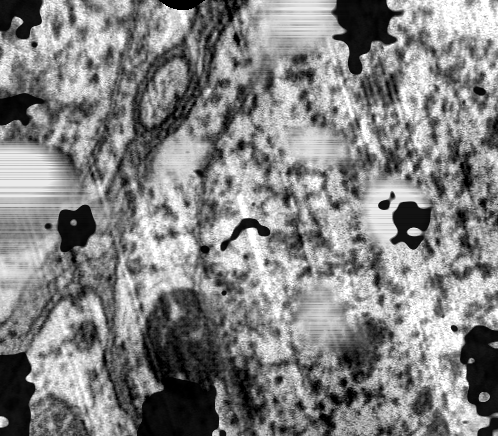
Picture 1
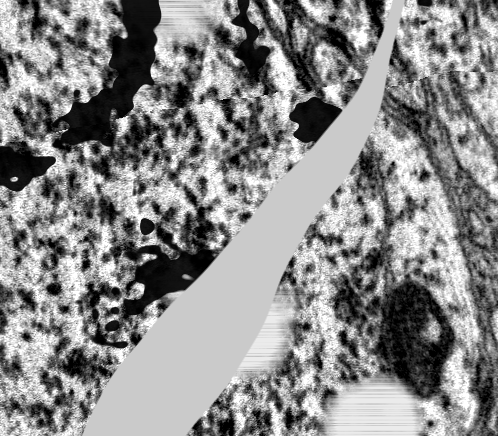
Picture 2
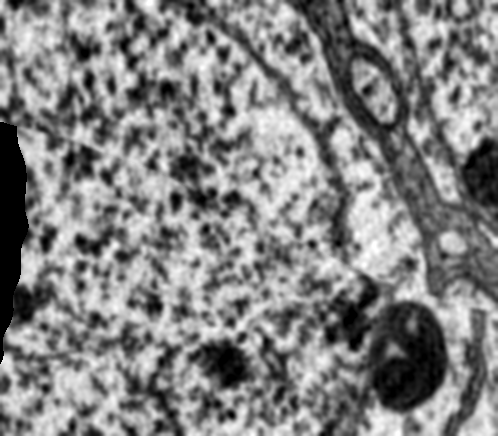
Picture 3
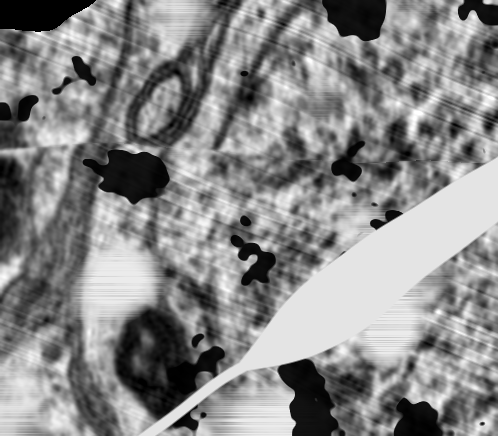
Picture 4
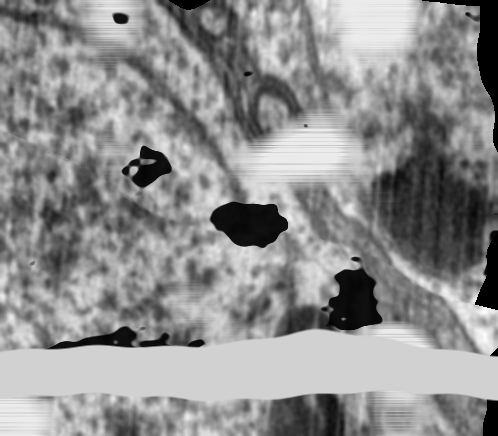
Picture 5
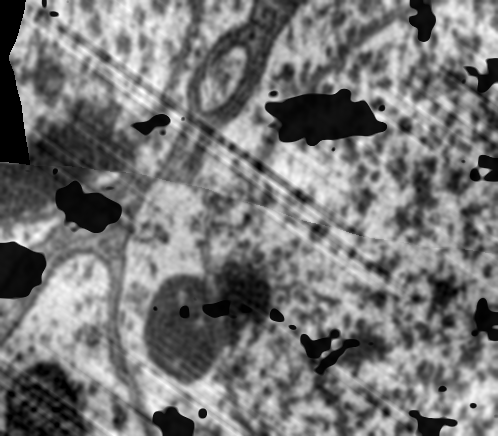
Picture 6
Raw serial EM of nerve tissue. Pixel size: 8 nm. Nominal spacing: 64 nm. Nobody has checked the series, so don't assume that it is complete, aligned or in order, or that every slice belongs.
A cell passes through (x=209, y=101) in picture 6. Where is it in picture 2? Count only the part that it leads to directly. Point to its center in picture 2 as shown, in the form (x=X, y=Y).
(x=330, y=61)

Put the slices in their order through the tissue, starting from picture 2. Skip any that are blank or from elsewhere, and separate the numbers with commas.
2, 4, 5, 1, 3, 6

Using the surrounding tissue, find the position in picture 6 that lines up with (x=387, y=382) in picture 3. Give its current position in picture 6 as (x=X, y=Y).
(x=201, y=357)

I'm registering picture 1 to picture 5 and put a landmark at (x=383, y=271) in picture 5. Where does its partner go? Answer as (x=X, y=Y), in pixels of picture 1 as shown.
(x=103, y=244)

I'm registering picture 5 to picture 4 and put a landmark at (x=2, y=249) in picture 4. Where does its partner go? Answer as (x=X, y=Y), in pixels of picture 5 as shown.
(x=405, y=247)

